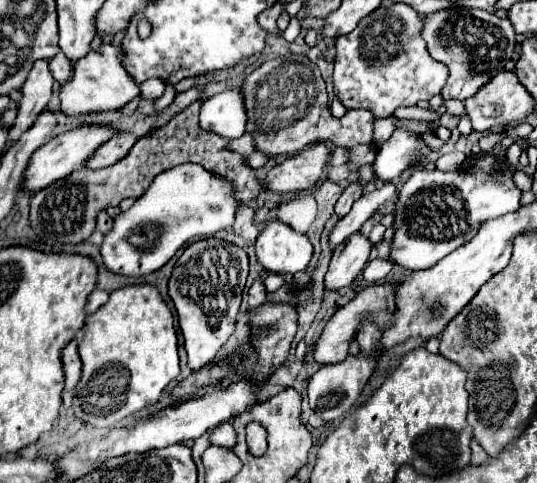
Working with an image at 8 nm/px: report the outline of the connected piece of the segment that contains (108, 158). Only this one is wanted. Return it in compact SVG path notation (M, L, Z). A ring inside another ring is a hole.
M121 132L117 136L113 136L111 140L107 140L101 148L97 148L97 152L87 160L87 168L105 168L111 166L115 162L119 162L121 158L127 156L129 148L137 142L137 136L131 132Z

